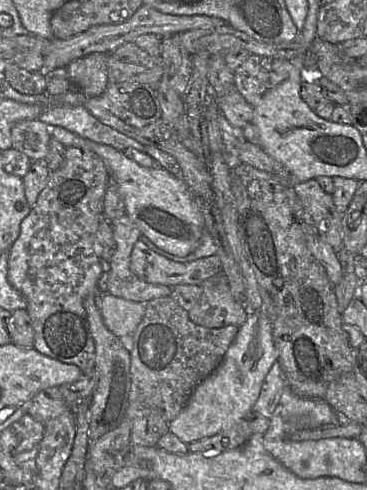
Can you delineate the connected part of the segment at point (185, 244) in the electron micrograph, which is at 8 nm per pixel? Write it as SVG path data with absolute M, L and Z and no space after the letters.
M47 125L47 132L65 148L92 151L103 161L110 178L117 186L126 214L145 238L160 249L179 257L187 256L195 250L205 227L204 218L196 196L180 175L164 169L142 167L128 158L123 151L80 137L59 126Z

